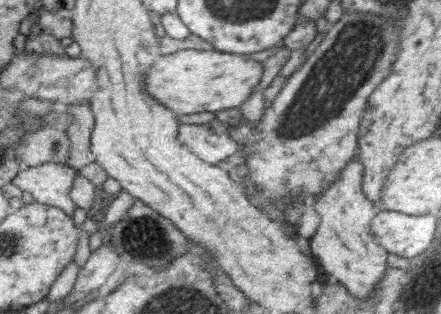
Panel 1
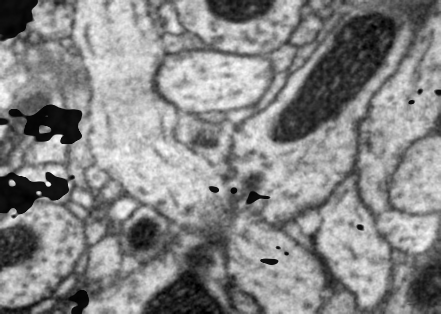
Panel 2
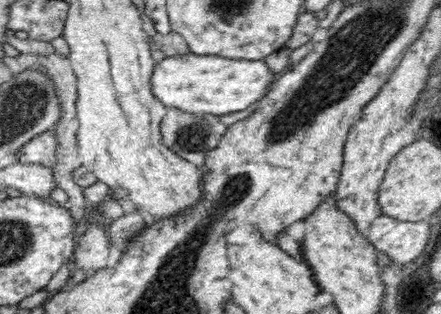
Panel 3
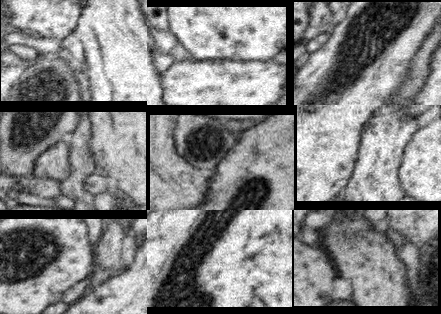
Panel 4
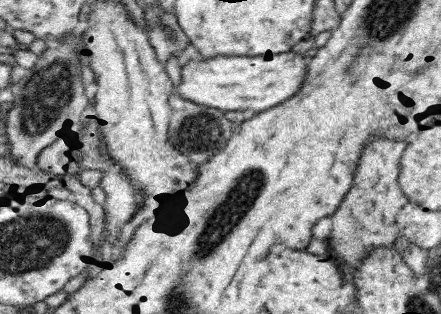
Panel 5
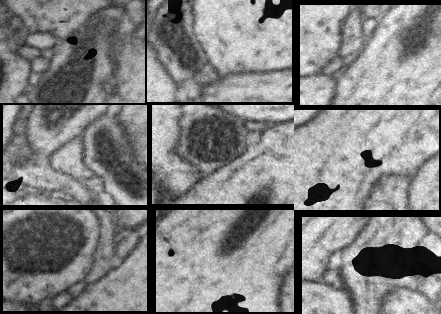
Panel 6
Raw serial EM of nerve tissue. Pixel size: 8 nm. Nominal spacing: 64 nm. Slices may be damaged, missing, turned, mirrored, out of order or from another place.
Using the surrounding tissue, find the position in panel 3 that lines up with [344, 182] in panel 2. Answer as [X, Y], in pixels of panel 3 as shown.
[329, 189]

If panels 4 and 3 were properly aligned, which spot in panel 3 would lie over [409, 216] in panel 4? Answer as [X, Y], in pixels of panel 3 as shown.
[396, 233]

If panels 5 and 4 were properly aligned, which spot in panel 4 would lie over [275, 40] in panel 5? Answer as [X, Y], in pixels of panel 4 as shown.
[267, 46]

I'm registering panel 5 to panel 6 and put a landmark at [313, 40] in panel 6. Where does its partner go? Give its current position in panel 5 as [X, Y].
[291, 16]

